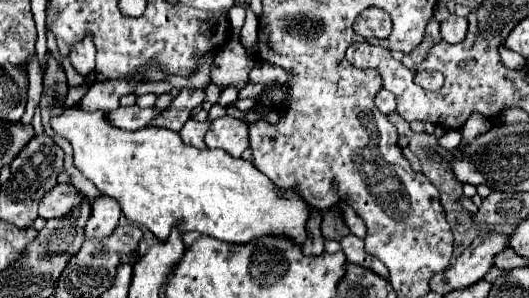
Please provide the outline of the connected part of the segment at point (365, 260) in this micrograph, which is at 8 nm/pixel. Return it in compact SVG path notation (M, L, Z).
M347 235L347 237L343 237L339 243L341 243L341 249L345 251L349 263L355 263L355 265L373 269L375 273L379 273L379 275L383 275L383 277L389 277L389 271L387 271L383 265L373 265L373 257L367 255L365 249L363 249L363 239L359 239L359 237L355 237L355 235Z

